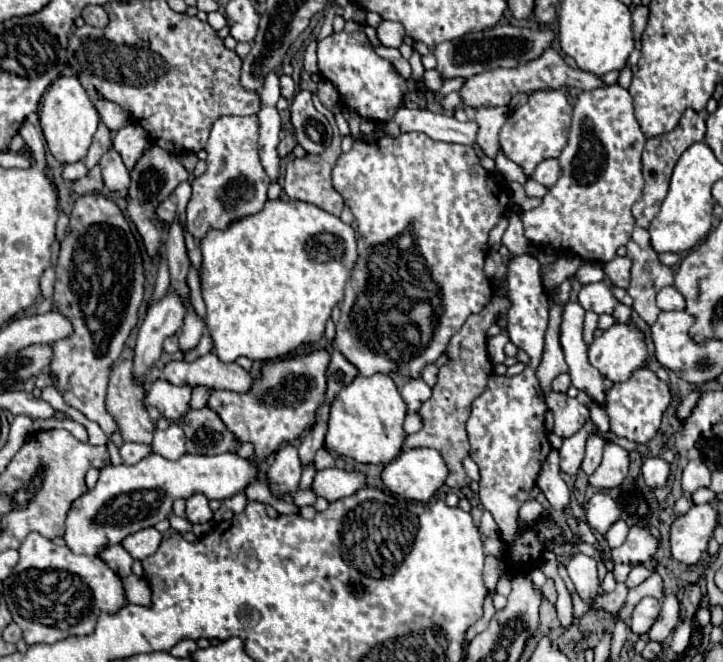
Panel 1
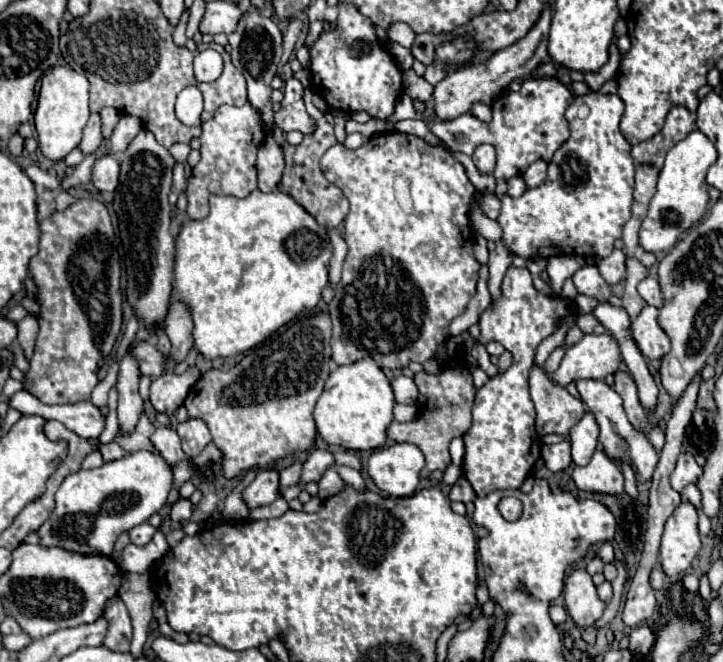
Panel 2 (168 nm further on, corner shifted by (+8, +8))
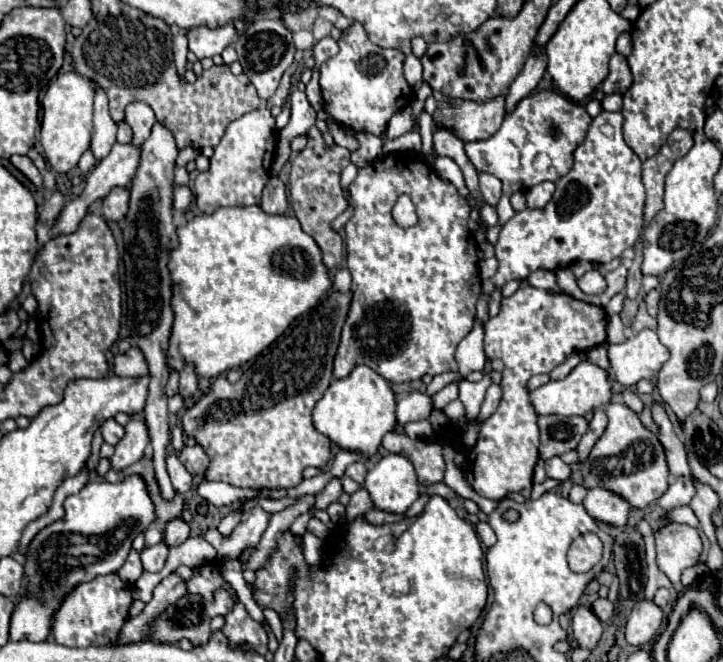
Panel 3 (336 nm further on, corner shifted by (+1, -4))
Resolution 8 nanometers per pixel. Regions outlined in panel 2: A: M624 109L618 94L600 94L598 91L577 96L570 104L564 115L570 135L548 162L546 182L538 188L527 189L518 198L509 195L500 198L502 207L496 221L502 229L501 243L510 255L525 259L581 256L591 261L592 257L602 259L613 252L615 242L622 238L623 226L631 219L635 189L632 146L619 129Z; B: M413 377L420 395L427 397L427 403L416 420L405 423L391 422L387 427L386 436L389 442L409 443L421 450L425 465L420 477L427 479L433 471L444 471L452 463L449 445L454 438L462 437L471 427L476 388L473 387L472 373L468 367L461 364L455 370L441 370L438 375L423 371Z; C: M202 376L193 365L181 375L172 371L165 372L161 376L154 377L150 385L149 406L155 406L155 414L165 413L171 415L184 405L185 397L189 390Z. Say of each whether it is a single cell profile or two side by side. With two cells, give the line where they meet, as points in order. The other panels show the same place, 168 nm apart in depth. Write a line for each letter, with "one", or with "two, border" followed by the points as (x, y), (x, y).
A: one
B: one
C: one

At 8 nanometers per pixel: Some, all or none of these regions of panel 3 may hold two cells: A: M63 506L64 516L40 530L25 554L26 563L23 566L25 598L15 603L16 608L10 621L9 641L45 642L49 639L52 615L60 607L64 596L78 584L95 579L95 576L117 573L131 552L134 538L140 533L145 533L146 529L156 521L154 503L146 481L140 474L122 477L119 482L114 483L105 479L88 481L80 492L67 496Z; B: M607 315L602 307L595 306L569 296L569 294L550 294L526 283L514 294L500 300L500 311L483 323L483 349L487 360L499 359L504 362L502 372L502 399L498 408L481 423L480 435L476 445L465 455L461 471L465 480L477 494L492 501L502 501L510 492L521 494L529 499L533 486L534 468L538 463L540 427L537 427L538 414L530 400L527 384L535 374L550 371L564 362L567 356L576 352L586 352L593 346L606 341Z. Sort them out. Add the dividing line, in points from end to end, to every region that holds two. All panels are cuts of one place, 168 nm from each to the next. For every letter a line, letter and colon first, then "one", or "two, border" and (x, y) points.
A: one
B: one

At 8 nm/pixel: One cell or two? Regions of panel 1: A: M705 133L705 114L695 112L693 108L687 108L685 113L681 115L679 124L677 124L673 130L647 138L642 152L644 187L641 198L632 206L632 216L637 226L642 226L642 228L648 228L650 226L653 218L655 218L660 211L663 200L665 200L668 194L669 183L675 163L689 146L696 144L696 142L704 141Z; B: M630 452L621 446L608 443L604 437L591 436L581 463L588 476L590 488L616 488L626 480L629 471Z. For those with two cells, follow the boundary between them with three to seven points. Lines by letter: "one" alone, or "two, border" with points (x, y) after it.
A: one
B: two, border (607, 442), (603, 446), (600, 464), (589, 476)

